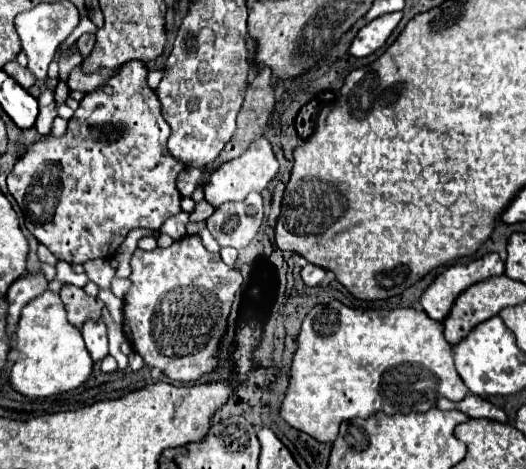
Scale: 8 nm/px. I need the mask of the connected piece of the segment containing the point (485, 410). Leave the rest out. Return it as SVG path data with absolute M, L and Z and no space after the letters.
M466 395L462 401L450 401L446 397L440 397L436 403L438 409L448 411L448 409L460 409L470 417L486 417L486 419L494 419L494 421L508 421L504 409L492 405L490 401L478 397L478 395Z

